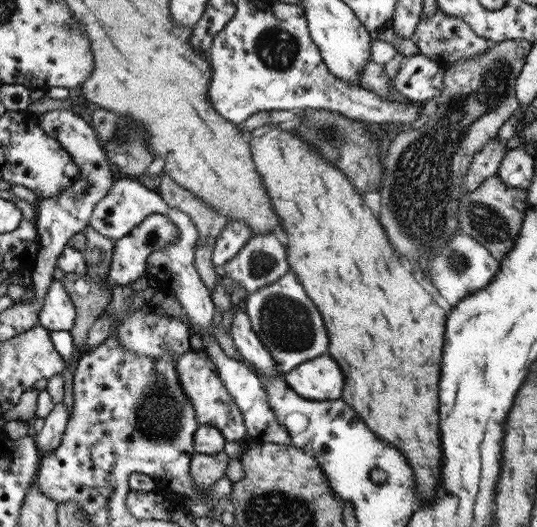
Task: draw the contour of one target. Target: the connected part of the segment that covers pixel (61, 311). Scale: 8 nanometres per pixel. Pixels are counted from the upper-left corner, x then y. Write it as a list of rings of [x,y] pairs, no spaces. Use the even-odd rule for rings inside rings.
[[[56,279],[48,292],[39,312],[39,324],[49,330],[69,331],[74,326],[76,316],[70,295],[64,290],[61,281]]]

